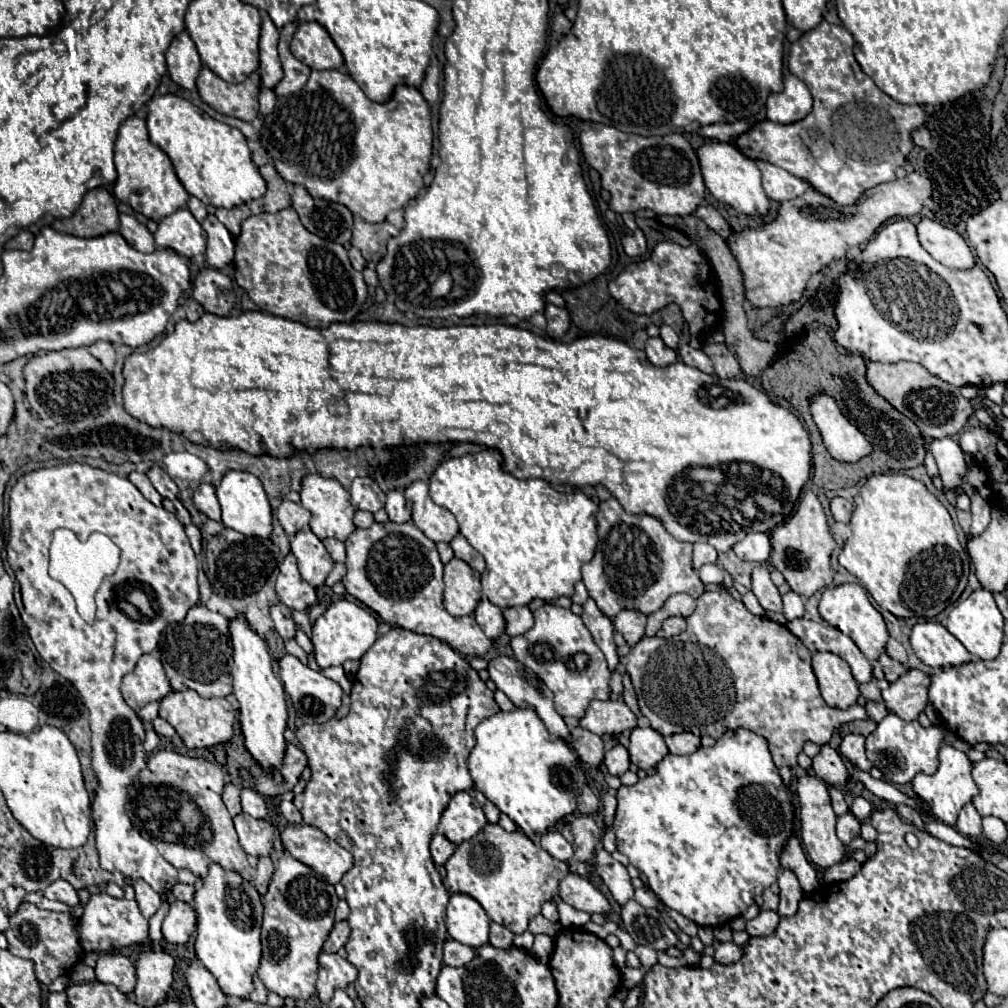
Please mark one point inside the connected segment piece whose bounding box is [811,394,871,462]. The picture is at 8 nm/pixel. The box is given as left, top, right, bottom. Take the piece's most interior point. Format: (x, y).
(845, 442)

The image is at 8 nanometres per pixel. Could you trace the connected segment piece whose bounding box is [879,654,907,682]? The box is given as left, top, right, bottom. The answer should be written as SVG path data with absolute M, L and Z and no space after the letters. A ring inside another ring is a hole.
M883 654L883 656L879 658L879 662L881 662L883 672L885 672L887 682L895 682L901 674L905 674L905 672L907 672L907 668L905 668L903 664L899 664L899 662L891 660L887 654Z

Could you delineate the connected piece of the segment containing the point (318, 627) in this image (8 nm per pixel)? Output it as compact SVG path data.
M337 600L333 602L317 620L313 626L313 648L315 648L315 658L321 668L329 666L341 666L347 660L359 660L379 638L377 634L377 618L361 608L355 602L349 600Z

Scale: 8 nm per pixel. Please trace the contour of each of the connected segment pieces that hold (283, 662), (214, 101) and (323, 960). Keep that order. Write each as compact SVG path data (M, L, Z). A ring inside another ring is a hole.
M289 654L279 660L279 668L281 668L279 678L281 678L281 682L283 682L283 688L285 688L285 692L289 694L291 704L293 704L293 708L297 710L297 716L299 716L305 724L315 724L315 722L317 722L317 724L323 724L323 722L327 722L329 718L335 716L335 712L337 712L339 706L341 706L341 696L343 696L341 686L339 686L337 682L329 680L329 678L323 676L321 672L311 670L311 668L305 666L299 658L289 656Z
M203 66L197 78L197 92L205 104L209 104L221 114L245 122L253 122L259 114L259 86L259 72L253 72L241 84L231 84L219 78L215 72L211 72L207 66Z
M319 954L317 994L321 1000L329 1000L335 988L347 988L357 978L357 968L339 954Z

